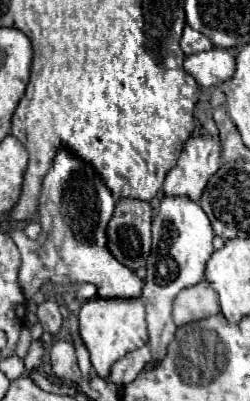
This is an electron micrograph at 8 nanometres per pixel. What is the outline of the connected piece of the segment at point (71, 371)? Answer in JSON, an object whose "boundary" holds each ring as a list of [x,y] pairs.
{"boundary":[[[57,339],[49,349],[49,361],[57,379],[77,383],[81,379],[81,371],[77,367],[77,355],[69,341]]]}

